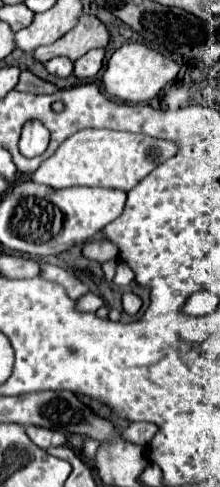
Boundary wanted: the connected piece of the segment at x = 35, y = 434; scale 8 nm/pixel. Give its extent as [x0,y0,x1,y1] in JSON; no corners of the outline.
[25,426,65,448]

